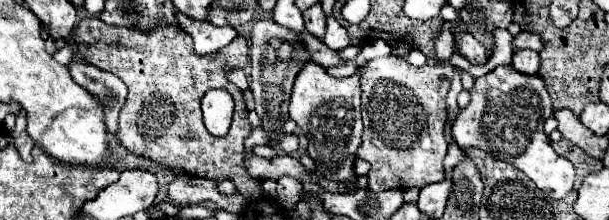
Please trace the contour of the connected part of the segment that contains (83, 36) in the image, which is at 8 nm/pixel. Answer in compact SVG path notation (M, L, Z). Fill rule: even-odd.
M85 17L69 41L83 45L77 53L89 65L117 75L129 89L127 101L119 113L117 141L133 155L153 159L167 169L181 169L205 179L231 179L237 191L255 201L263 195L262 185L247 173L243 165L243 139L251 133L247 109L241 89L237 89L225 75L227 66L247 64L250 48L247 39L237 35L219 55L195 55L191 35L177 25L161 25L151 33L131 31L127 27L111 27L97 17ZM209 89L225 89L235 101L233 127L225 137L213 137L201 121L201 97Z

